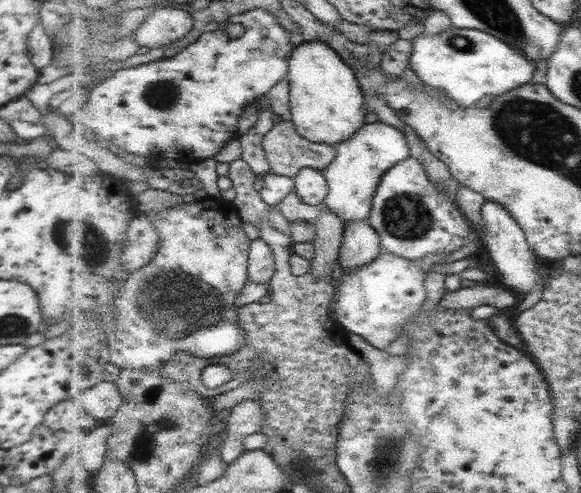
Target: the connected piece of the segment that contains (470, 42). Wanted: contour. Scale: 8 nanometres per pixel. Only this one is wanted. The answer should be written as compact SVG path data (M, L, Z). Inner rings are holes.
M453 25L439 35L424 32L413 41L410 68L416 70L427 85L445 91L452 100L467 107L474 107L485 96L496 98L519 89L535 77L536 63L490 32Z

